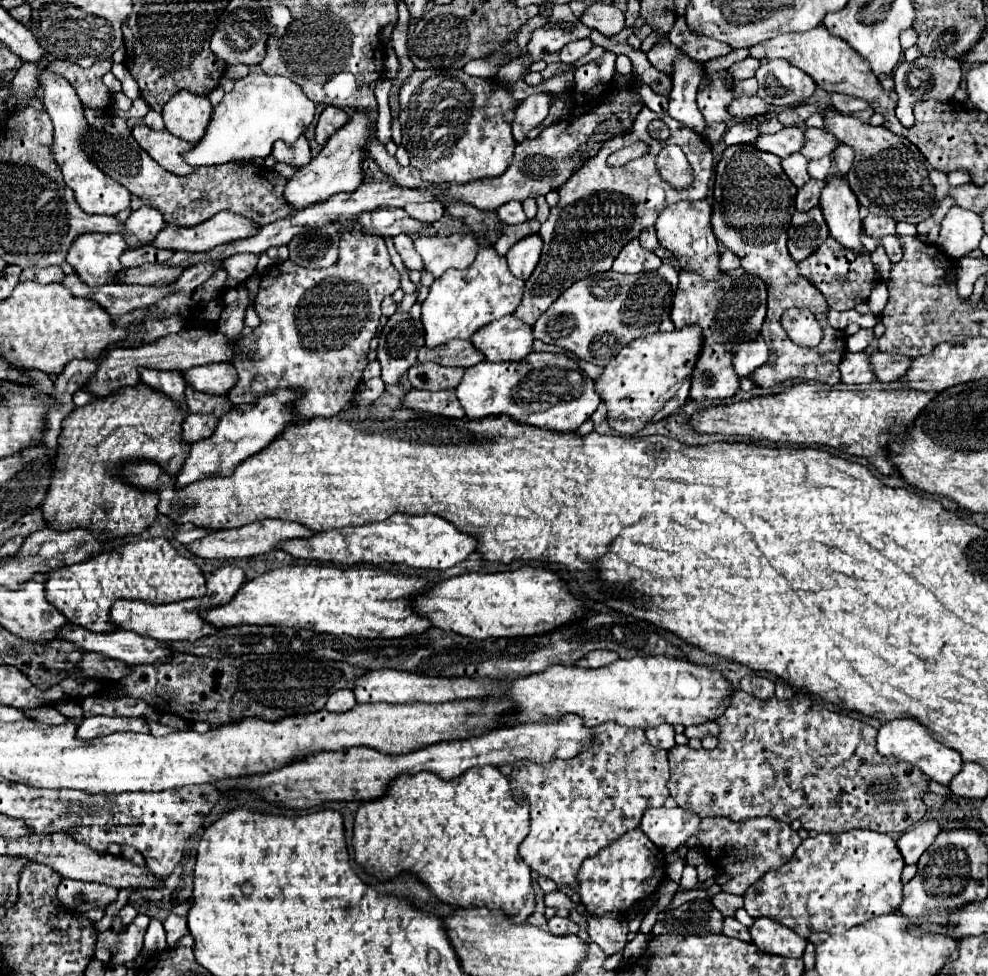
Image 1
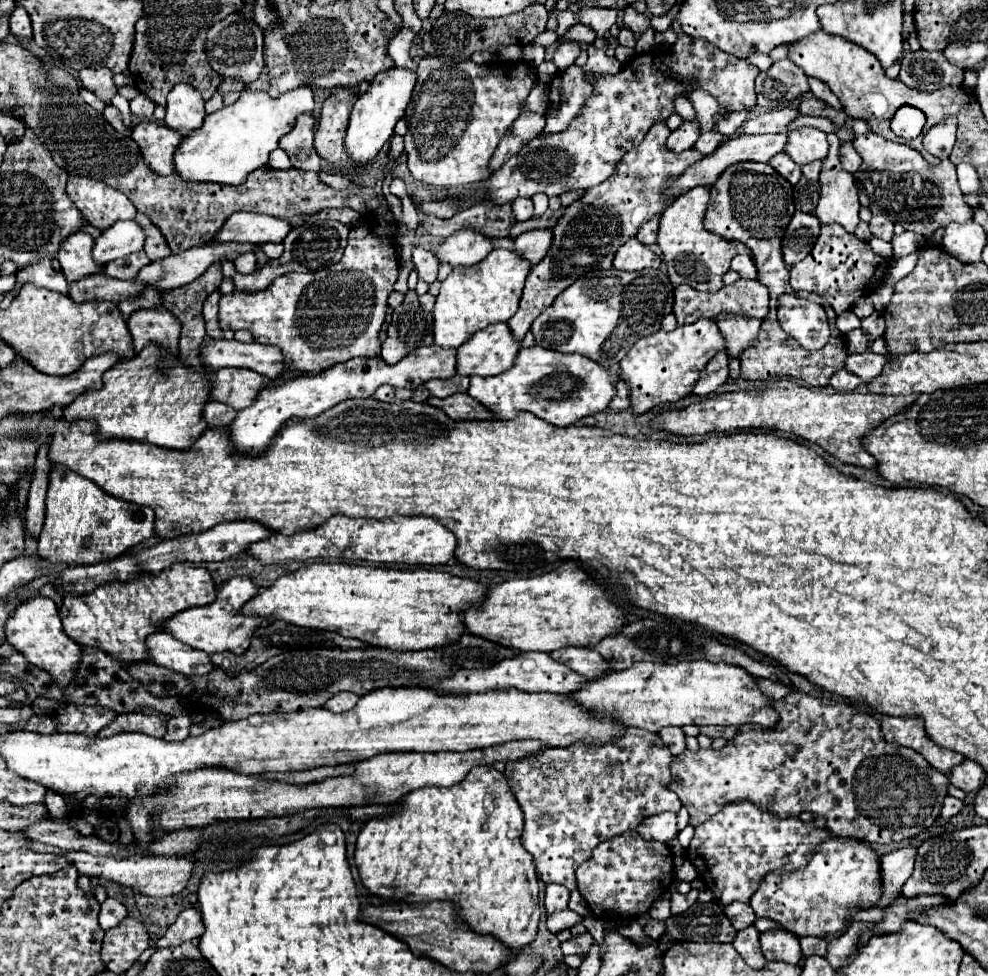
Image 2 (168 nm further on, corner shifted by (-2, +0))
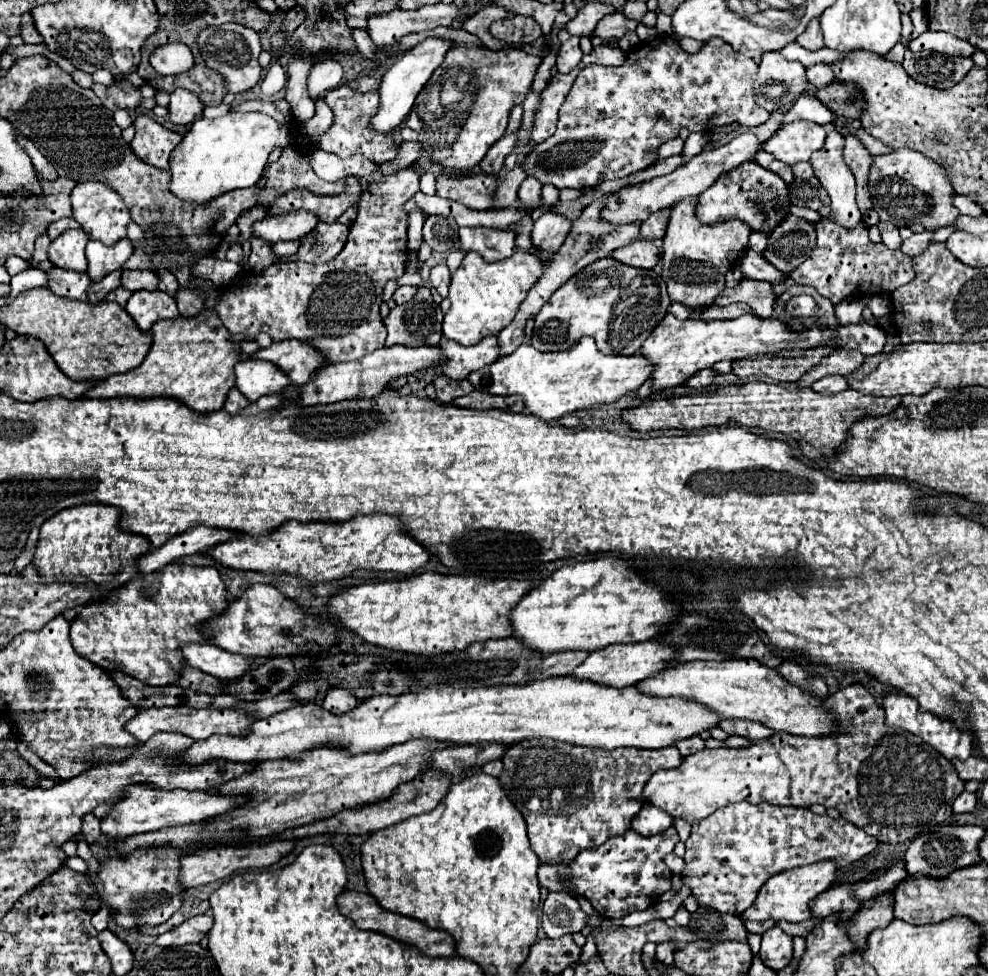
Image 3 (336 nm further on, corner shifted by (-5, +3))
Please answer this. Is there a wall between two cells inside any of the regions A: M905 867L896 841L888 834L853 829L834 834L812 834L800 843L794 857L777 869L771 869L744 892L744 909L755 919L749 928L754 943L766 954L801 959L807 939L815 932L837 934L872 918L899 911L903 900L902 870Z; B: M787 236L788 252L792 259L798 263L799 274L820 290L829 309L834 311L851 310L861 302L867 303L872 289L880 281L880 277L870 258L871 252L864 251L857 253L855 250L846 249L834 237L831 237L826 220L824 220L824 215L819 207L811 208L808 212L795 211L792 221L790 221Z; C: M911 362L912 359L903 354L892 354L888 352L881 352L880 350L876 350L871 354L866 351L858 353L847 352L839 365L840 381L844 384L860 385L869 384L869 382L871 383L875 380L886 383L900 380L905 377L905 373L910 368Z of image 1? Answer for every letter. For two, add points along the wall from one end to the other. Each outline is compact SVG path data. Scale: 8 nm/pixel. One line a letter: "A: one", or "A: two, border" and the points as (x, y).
A: two, border (755, 919), (758, 917), (769, 917), (793, 929), (806, 939)
B: two, border (828, 234), (811, 253), (797, 262)
C: two, border (869, 354), (869, 365), (872, 368), (875, 379)

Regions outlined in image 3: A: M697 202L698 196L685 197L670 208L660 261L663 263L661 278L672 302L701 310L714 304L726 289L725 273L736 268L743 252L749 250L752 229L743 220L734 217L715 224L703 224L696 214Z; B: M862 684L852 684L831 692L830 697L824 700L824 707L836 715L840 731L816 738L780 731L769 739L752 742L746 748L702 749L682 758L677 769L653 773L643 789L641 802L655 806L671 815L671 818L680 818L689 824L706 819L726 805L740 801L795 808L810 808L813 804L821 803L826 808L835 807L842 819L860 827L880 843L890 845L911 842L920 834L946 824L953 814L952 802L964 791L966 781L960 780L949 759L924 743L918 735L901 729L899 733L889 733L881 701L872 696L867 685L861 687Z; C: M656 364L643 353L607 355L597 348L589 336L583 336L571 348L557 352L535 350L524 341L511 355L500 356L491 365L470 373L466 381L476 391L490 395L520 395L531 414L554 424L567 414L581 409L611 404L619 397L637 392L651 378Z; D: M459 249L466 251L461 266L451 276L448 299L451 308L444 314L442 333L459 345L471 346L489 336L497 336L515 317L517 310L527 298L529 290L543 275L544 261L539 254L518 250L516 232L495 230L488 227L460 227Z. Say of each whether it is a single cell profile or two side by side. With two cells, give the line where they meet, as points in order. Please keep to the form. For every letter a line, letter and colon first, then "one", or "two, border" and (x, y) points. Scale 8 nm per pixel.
A: one
B: one
C: one
D: two, border (517, 249), (511, 256), (498, 261), (487, 261), (474, 251), (466, 252)

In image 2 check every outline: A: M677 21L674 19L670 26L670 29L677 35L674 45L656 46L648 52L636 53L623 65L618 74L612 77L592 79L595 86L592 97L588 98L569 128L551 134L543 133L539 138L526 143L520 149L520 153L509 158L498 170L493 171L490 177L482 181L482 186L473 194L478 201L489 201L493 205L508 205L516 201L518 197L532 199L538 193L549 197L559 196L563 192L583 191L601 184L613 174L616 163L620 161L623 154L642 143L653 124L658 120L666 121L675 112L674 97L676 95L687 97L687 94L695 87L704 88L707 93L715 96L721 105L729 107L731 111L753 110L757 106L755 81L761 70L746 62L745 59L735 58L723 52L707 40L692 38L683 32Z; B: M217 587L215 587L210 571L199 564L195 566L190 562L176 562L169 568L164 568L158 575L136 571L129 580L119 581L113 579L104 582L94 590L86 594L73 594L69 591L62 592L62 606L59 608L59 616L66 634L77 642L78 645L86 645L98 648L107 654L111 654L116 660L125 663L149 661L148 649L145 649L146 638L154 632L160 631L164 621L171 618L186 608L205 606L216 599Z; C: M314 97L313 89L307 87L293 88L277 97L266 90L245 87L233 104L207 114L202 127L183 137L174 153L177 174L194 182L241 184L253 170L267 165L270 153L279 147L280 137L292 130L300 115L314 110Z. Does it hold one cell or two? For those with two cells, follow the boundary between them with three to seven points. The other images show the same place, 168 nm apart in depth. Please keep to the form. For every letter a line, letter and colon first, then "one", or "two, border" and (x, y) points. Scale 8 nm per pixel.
A: one
B: one
C: one

